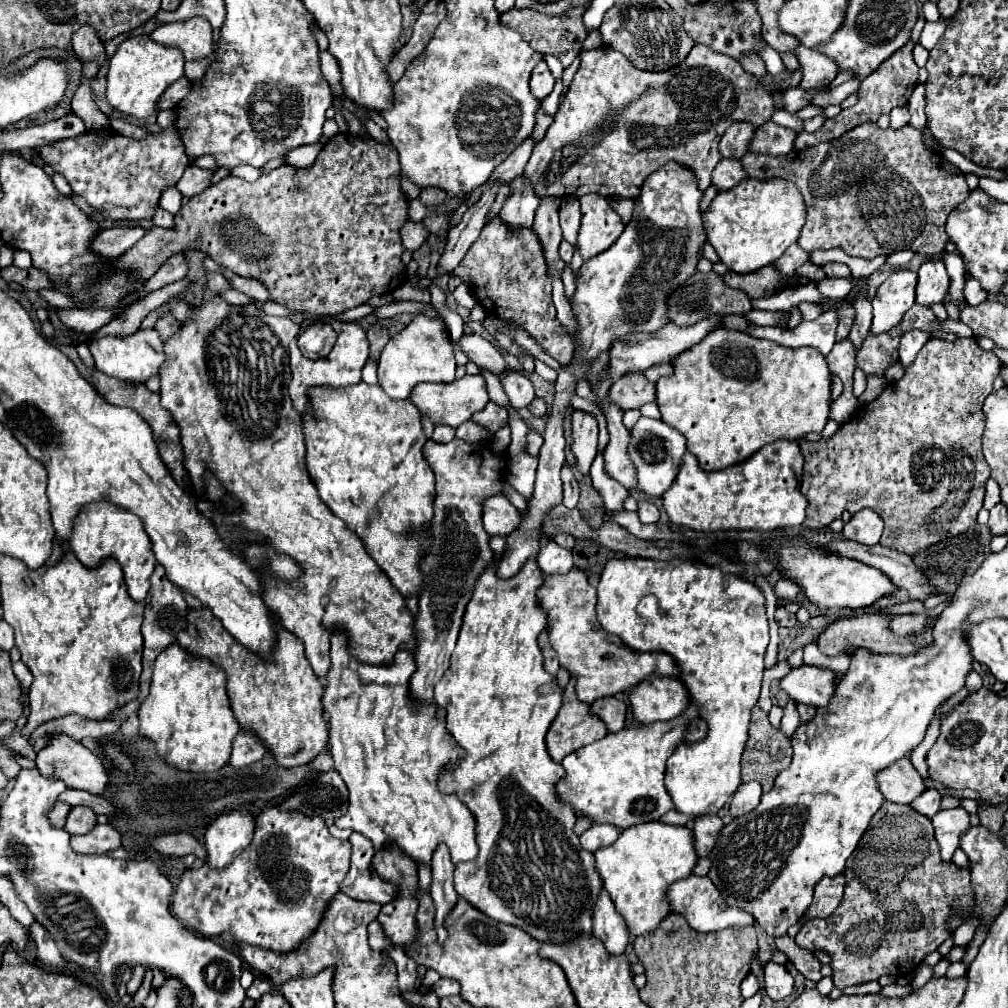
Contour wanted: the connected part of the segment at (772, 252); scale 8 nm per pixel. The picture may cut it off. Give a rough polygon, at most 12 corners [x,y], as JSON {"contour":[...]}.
{"contour":[[782,178],[716,194],[704,230],[750,274],[798,240],[804,200]]}

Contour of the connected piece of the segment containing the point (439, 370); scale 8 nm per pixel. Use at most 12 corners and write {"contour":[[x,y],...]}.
{"contour":[[416,316],[378,360],[378,382],[406,400],[418,382],[452,382],[446,324]]}

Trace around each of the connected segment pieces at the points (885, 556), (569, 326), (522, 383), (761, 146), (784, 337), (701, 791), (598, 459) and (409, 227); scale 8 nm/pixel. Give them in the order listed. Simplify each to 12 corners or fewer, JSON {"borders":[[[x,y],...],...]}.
{"borders":[[[844,540],[828,552],[882,570],[910,598],[934,594],[904,552]],[[554,270],[548,272],[552,282],[552,302],[558,320],[574,336],[574,316],[566,298],[562,280]],[[516,370],[498,378],[514,408],[536,396],[530,380]],[[774,122],[754,130],[748,152],[780,156],[794,150],[794,132]],[[834,310],[796,328],[750,326],[746,332],[784,346],[812,346],[826,356],[834,346]],[[612,558],[600,626],[670,654],[708,740],[680,744],[674,810],[740,786],[762,686],[762,590],[718,564]],[[603,452],[590,468],[594,488],[604,500],[609,521],[612,511],[624,509],[629,491],[604,471]],[[408,220],[400,230],[402,246],[414,252],[426,240],[428,230]]]}

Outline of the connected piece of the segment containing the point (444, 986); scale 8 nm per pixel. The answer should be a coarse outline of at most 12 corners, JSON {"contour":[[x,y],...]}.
{"contour":[[440,978],[434,992],[442,996],[460,994],[460,984],[452,978]]}

